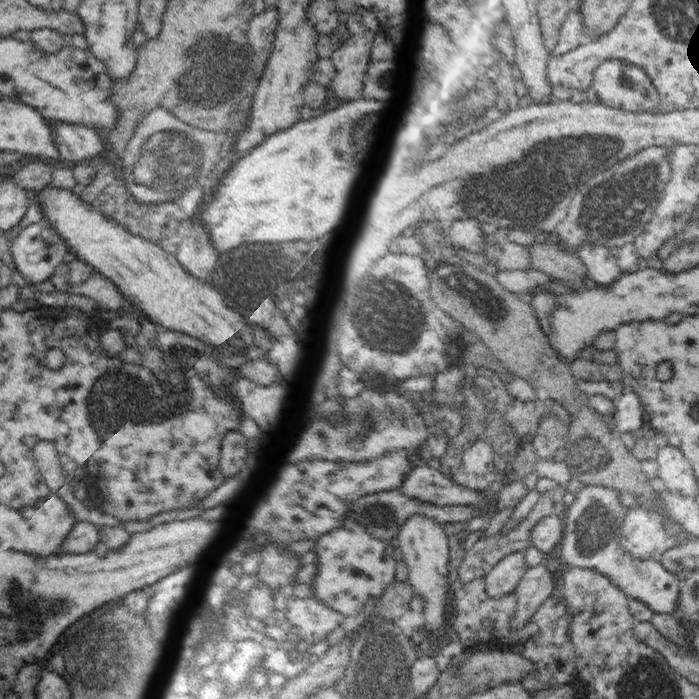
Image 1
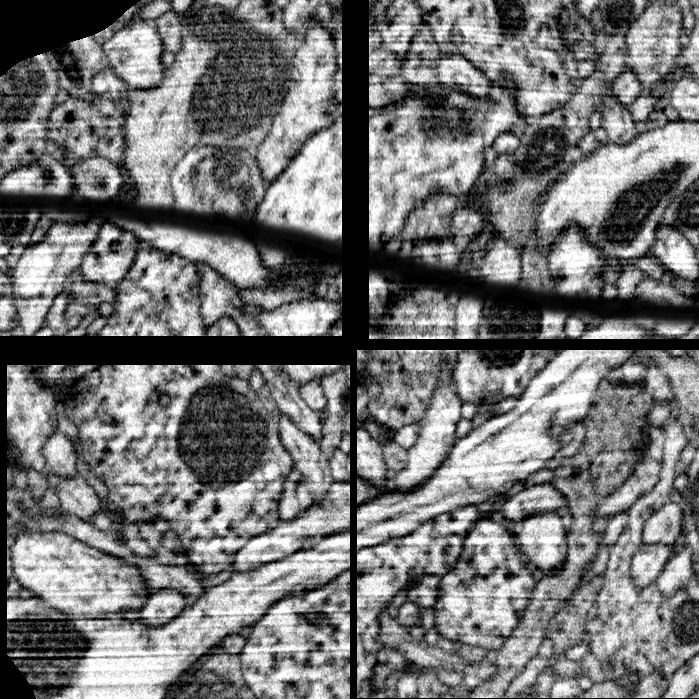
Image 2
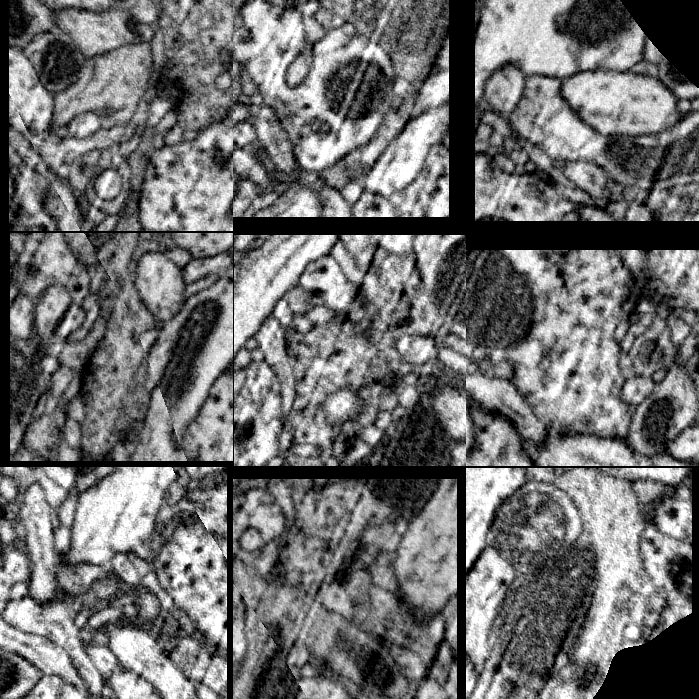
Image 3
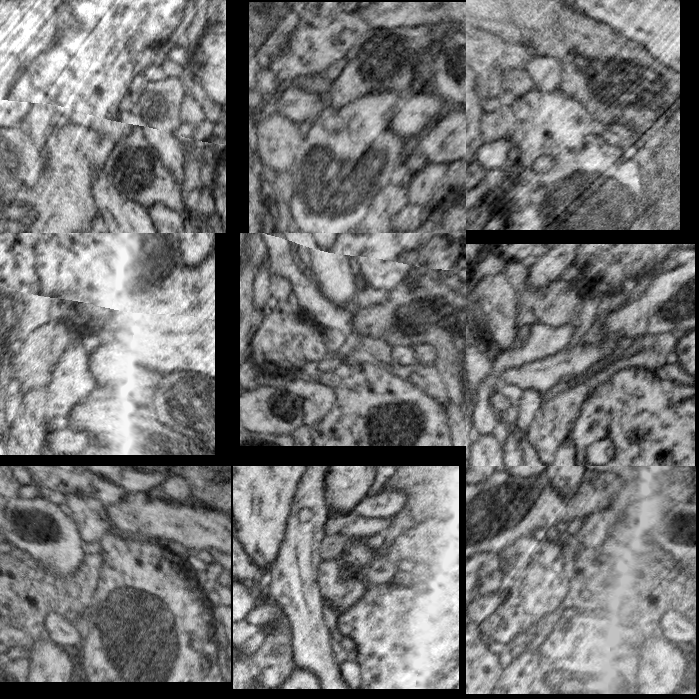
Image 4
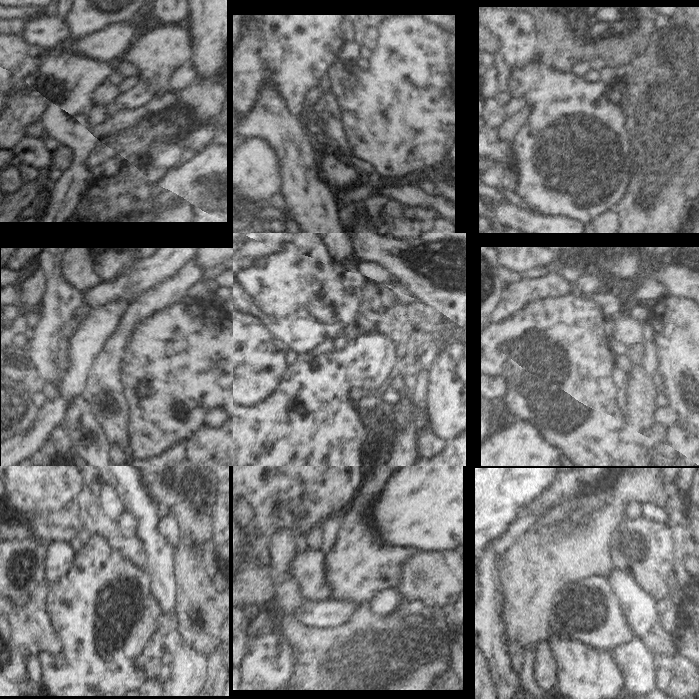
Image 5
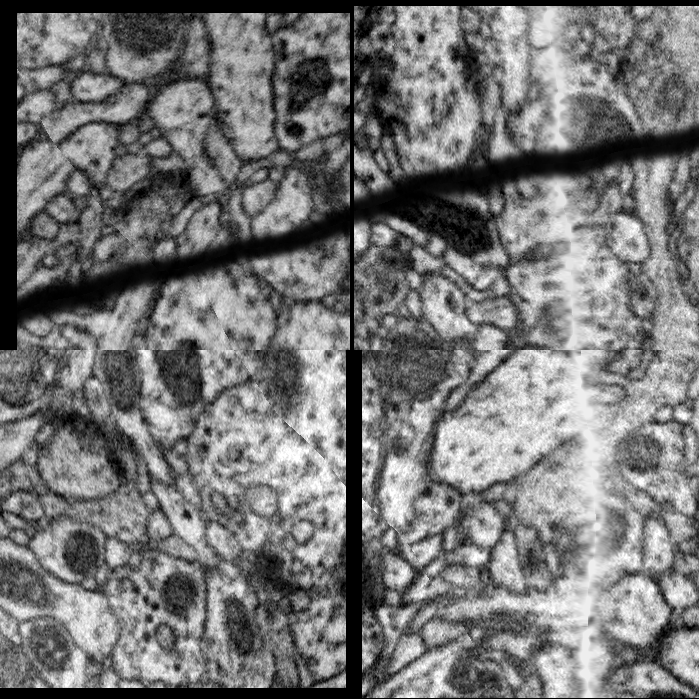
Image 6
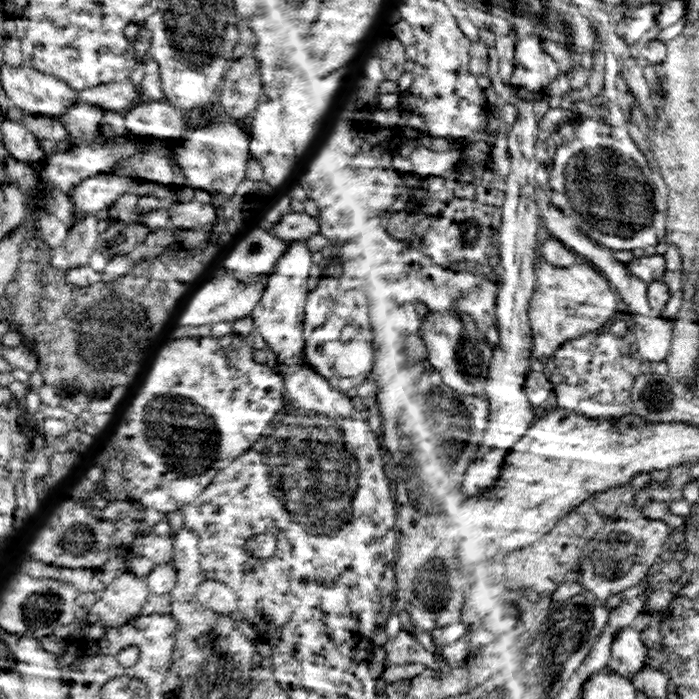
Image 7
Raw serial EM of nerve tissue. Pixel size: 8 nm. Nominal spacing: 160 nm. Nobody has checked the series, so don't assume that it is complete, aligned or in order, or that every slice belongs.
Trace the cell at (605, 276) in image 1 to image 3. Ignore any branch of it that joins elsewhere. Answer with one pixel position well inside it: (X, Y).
(135, 647)

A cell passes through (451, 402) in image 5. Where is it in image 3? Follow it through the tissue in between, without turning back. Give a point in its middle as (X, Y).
(457, 415)

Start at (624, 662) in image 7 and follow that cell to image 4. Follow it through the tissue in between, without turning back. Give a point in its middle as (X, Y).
(160, 138)

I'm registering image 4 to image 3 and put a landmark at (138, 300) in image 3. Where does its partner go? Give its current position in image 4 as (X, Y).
(283, 676)

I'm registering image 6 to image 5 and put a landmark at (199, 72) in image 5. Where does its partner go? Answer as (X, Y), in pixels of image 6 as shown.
(229, 119)

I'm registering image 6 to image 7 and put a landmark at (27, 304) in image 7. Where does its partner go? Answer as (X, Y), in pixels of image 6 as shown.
(24, 283)

